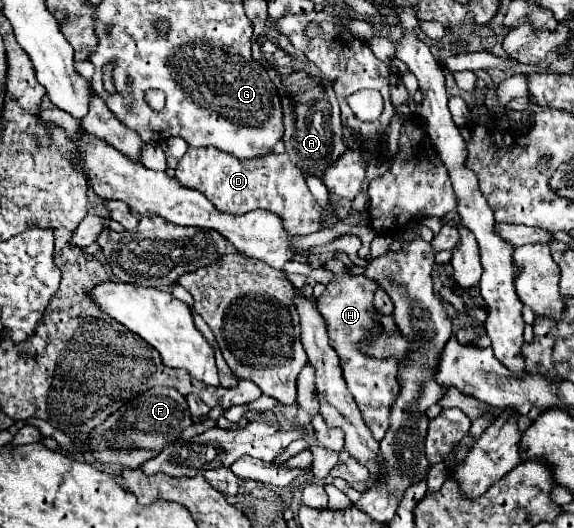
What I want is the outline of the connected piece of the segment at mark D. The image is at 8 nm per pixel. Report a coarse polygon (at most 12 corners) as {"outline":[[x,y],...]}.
{"outline":[[189,147],[175,169],[221,213],[255,209],[289,235],[327,227],[285,153],[241,161]]}

